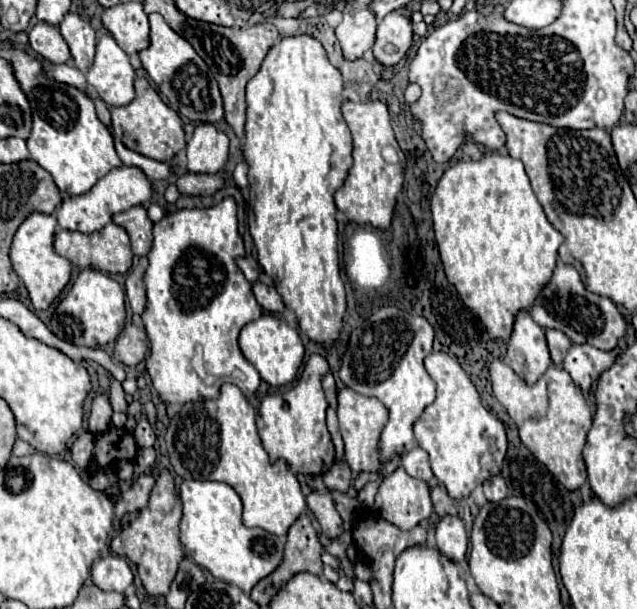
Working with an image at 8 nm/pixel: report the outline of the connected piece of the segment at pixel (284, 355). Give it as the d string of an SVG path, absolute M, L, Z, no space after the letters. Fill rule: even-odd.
M262 314L258 320L248 322L240 332L240 350L250 364L258 370L260 378L270 386L284 386L296 378L296 372L304 358L304 344L296 328L288 326L274 314Z

